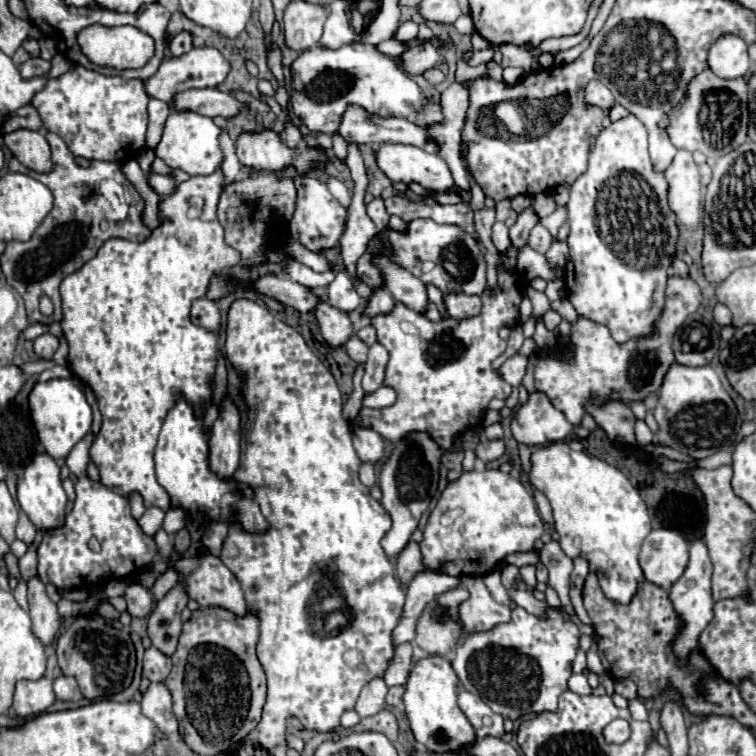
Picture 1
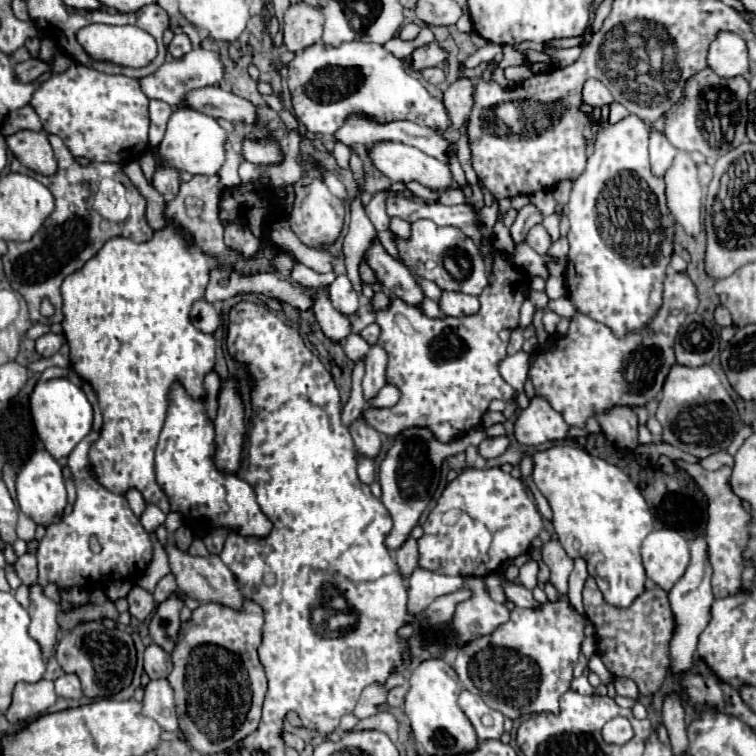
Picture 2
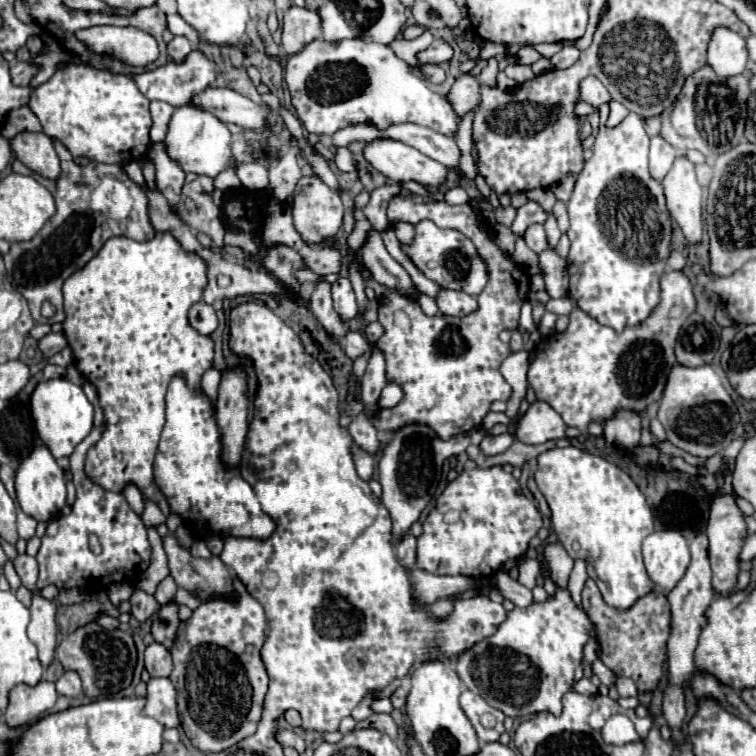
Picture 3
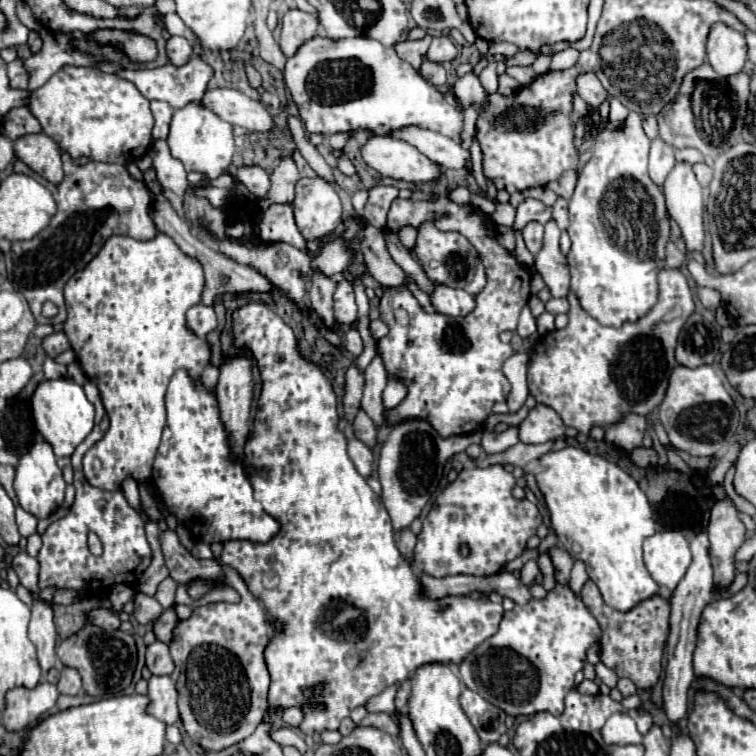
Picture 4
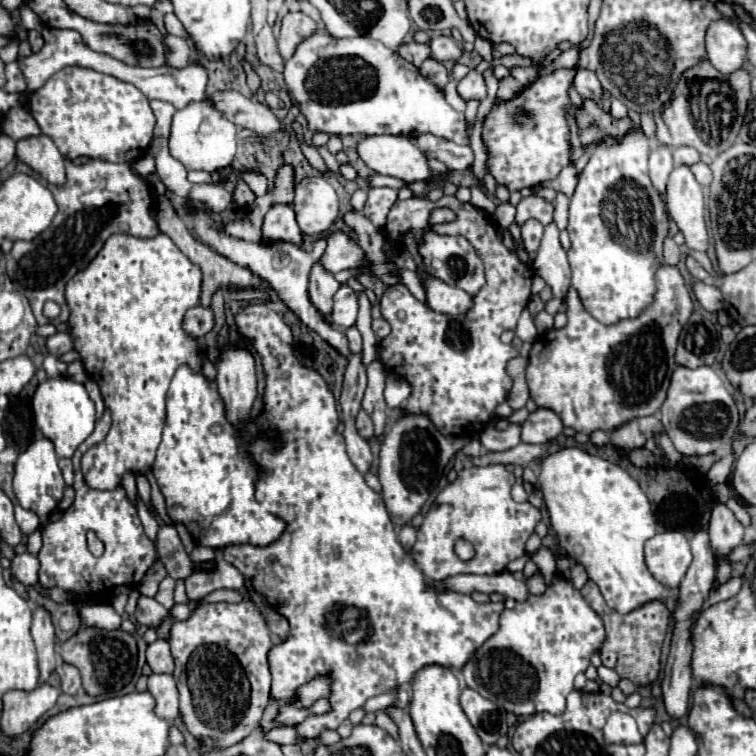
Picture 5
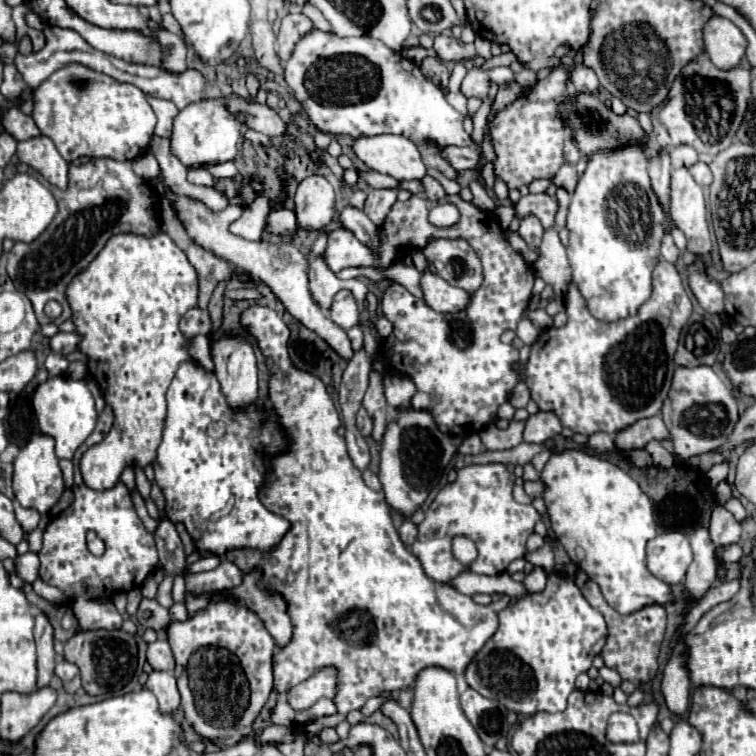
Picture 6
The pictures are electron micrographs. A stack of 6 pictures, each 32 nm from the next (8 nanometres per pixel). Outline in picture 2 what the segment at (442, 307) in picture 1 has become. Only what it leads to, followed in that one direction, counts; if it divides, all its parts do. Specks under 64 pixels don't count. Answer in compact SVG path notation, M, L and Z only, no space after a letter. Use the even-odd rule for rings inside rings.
M418 278L418 282L422 284L422 290L424 290L424 294L426 294L430 300L440 302L440 294L442 294L442 290L440 290L434 282L426 282L426 280L422 280L422 278Z

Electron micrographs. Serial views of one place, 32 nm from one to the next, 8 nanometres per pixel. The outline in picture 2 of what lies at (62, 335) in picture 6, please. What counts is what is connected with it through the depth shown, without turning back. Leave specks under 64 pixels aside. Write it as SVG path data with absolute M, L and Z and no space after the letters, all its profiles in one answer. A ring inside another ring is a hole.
M48 332L48 334L44 334L44 336L40 336L40 338L36 340L36 352L38 352L42 358L50 358L50 356L54 356L54 354L60 350L62 342L64 342L62 336Z

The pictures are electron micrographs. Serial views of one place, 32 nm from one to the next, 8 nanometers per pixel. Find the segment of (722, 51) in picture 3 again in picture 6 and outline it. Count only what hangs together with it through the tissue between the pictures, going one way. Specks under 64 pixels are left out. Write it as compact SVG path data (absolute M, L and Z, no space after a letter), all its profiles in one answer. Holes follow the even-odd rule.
M714 16L704 28L706 54L716 68L738 68L744 58L746 38L736 24L722 16Z

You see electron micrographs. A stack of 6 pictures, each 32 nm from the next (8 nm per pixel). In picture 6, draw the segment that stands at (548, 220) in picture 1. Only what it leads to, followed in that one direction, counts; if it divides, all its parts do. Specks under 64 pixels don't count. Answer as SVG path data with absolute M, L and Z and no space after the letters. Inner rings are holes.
M552 226L544 232L542 244L540 244L540 258L532 264L534 274L548 282L554 288L556 298L562 298L572 274L570 274L570 264L566 258L566 248L562 246L558 238L558 230Z

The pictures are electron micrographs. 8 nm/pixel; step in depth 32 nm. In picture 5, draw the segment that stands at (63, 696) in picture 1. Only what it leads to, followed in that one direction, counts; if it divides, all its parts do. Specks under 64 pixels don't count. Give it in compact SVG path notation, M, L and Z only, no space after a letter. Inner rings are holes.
M60 664L60 666L56 668L56 672L60 674L60 690L62 690L64 694L76 694L76 692L80 690L82 682L80 682L80 672L78 672L78 668L74 668L74 666L70 666L70 664Z

